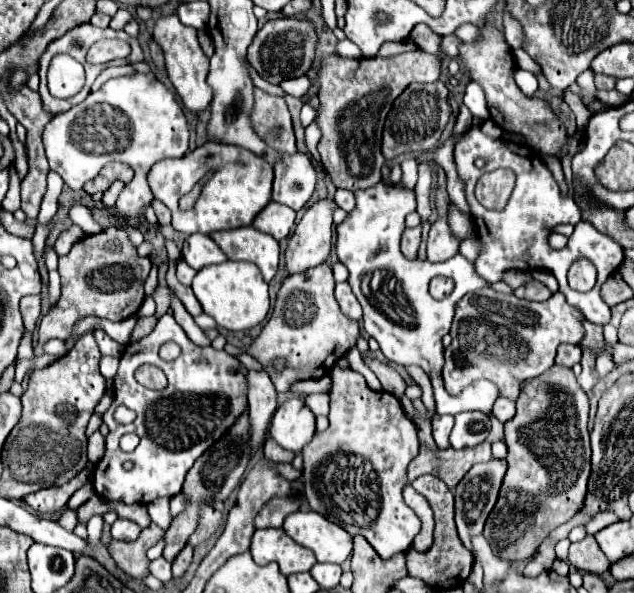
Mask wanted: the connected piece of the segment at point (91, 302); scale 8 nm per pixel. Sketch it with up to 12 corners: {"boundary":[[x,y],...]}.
{"boundary":[[108,228],[66,254],[62,298],[34,354],[84,316],[126,320],[144,300],[150,258]]}

